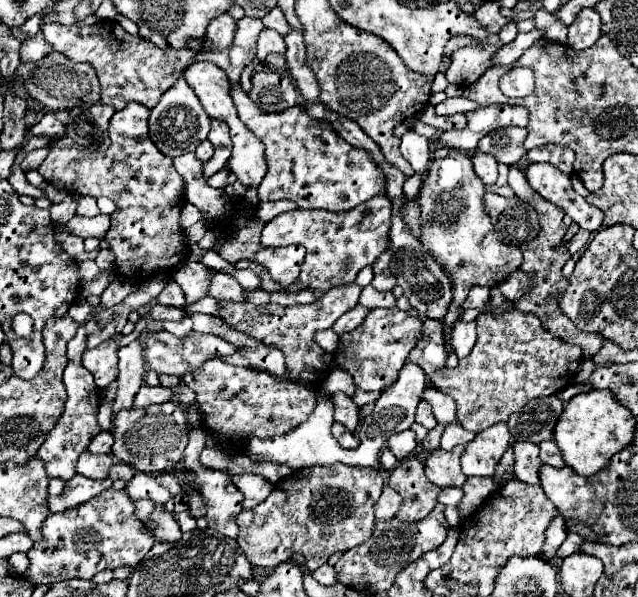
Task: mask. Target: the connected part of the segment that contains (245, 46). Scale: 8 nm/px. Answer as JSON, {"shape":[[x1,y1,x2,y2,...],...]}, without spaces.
{"shape":[[242,17,236,23,236,35,228,49,216,53,198,53,196,61,212,61,222,67,232,83,240,81,242,69,254,59,256,55,256,35,264,29,262,21,256,17]]}

